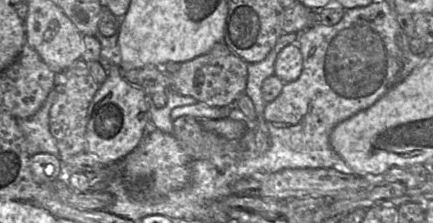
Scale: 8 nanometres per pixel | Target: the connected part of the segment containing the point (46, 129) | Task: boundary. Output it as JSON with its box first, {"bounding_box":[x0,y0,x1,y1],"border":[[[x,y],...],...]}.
{"bounding_box":[16,89,59,158],"border":[[[52,89],[35,115],[30,118],[16,118],[25,138],[26,151],[30,156],[49,153],[59,158],[59,149],[49,125],[49,112],[56,97],[57,92]]]}

